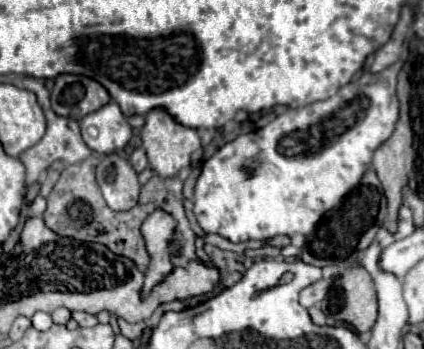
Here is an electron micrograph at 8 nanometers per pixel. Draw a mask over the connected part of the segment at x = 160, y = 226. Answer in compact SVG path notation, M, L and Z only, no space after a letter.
M156 209L148 219L142 223L142 237L146 241L146 251L150 255L150 263L144 275L144 287L140 291L140 297L148 297L152 289L162 283L166 275L174 271L172 255L174 255L174 231L176 231L176 219L164 211Z

